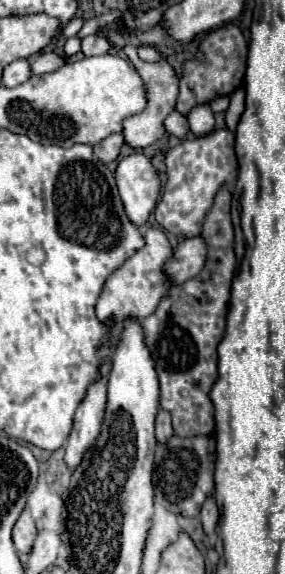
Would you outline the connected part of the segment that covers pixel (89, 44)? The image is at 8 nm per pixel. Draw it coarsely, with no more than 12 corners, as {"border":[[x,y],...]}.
{"border":[[98,34],[82,40],[82,52],[86,56],[106,54],[110,42]]}

